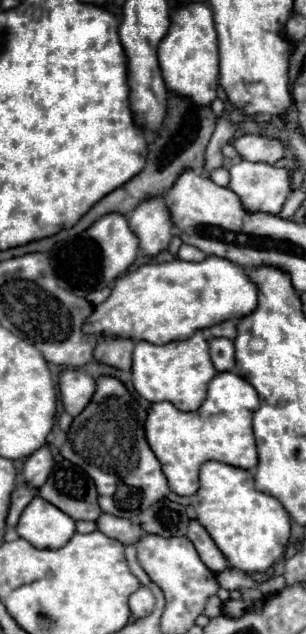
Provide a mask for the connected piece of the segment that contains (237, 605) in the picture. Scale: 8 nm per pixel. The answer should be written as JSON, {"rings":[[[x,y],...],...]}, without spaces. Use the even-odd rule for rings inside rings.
{"rings":[[[228,600],[224,602],[224,614],[232,618],[240,618],[246,612],[246,604],[242,600]]]}

